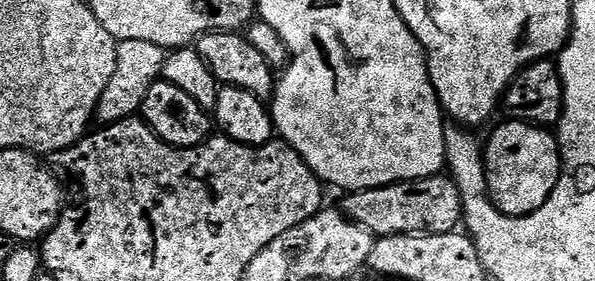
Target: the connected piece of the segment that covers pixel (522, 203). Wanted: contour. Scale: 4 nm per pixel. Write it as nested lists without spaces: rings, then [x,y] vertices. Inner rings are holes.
[[[513,119],[506,123],[485,140],[487,195],[505,214],[528,216],[545,206],[557,186],[561,171],[559,141],[547,133],[546,127]]]

